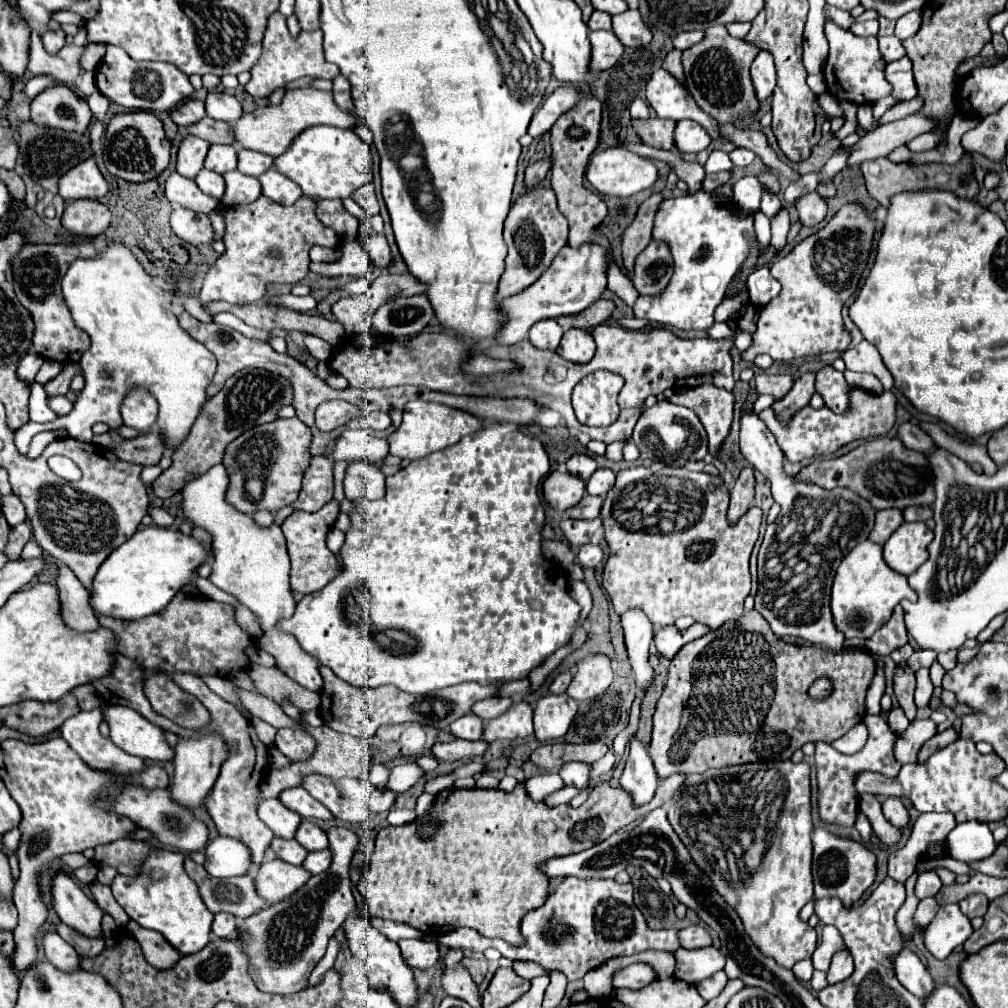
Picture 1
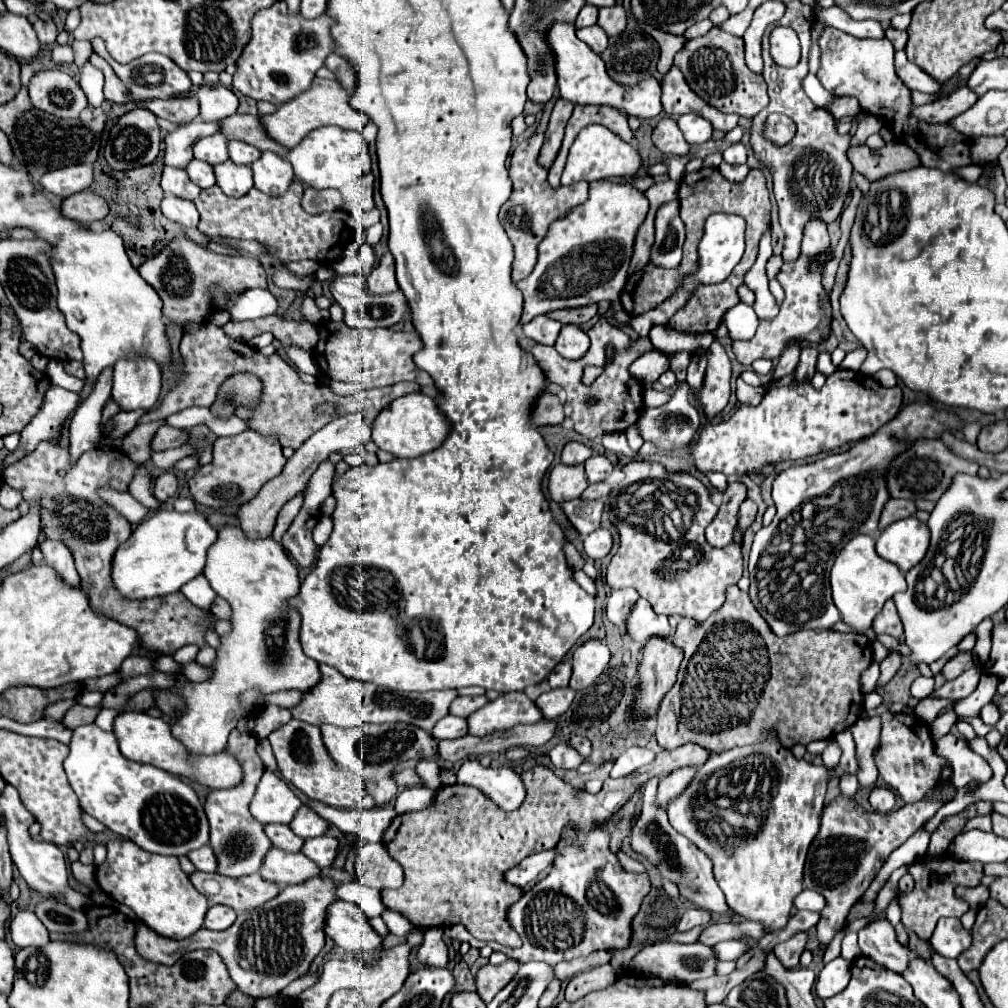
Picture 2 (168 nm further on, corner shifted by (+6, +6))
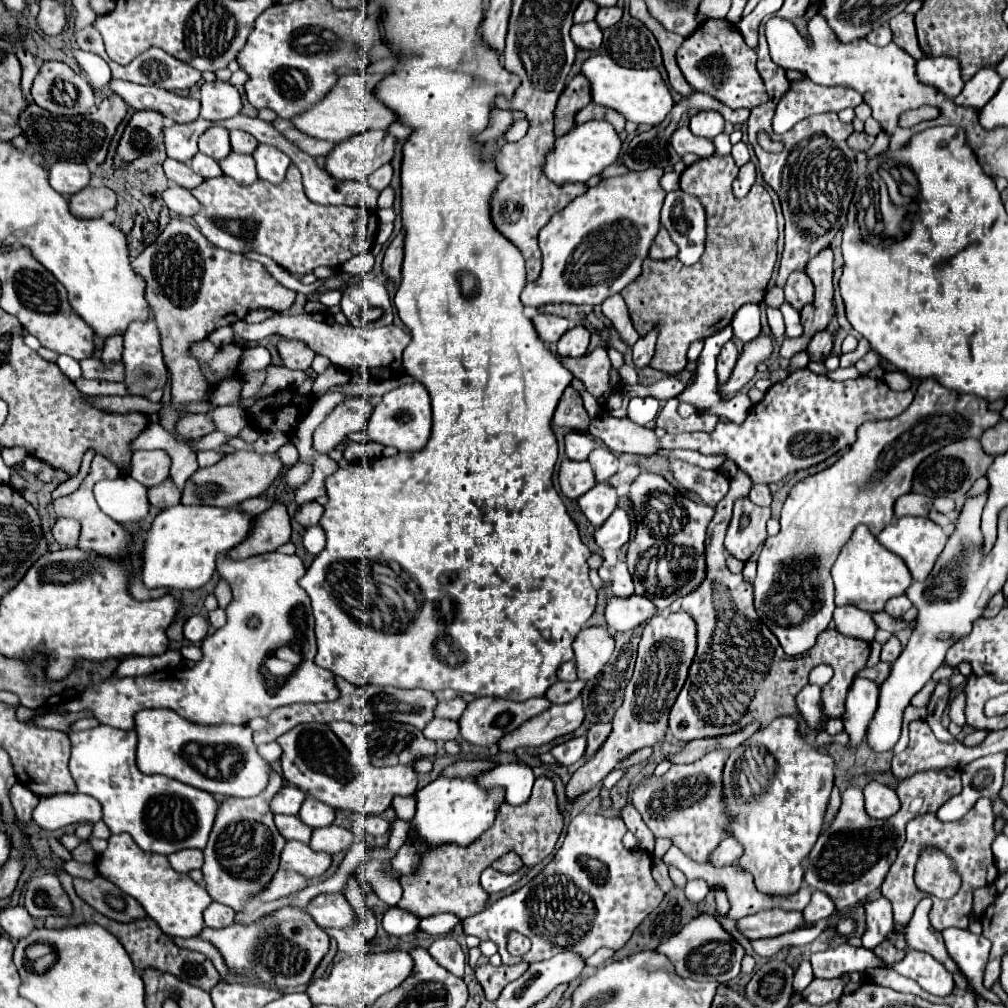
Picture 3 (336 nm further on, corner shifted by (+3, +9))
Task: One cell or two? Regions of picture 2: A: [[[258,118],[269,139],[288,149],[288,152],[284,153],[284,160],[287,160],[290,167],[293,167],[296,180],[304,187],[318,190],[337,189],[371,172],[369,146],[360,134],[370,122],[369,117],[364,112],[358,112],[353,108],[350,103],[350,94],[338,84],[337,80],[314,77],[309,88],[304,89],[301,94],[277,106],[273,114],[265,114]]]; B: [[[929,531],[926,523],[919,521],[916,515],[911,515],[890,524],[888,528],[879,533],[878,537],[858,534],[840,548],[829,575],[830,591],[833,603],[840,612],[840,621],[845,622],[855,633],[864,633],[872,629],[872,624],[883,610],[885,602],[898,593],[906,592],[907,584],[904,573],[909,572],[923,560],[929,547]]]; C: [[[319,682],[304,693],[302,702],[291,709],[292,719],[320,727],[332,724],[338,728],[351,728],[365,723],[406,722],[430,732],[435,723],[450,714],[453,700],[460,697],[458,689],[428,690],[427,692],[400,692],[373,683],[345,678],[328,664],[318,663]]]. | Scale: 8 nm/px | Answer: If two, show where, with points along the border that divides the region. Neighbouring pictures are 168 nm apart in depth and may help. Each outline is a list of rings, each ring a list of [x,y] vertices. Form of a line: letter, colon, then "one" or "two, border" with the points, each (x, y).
A: two, border (359, 133), (337, 125), (320, 125), (311, 129), (288, 149)
B: two, border (876, 537), (875, 551), (893, 563), (903, 573)
C: one

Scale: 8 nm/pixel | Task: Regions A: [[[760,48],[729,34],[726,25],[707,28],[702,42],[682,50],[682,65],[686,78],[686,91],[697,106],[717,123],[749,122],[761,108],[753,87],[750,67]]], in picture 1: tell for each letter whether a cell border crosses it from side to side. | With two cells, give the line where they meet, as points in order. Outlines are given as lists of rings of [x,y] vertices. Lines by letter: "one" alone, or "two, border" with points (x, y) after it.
A: one

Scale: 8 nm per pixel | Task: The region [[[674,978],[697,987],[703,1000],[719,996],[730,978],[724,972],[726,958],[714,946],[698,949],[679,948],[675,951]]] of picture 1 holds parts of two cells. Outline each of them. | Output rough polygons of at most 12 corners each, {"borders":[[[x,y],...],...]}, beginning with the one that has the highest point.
{"borders":[[[714,946],[675,951],[674,978],[695,985],[724,970]],[[721,970],[694,986],[703,1000],[723,992],[730,978]]]}

